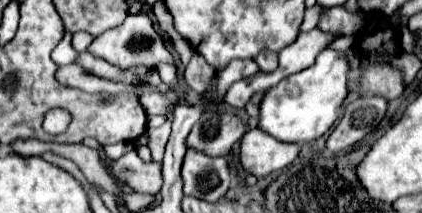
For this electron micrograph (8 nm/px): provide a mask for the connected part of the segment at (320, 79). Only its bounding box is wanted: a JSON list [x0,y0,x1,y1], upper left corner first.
[259,49,351,145]

